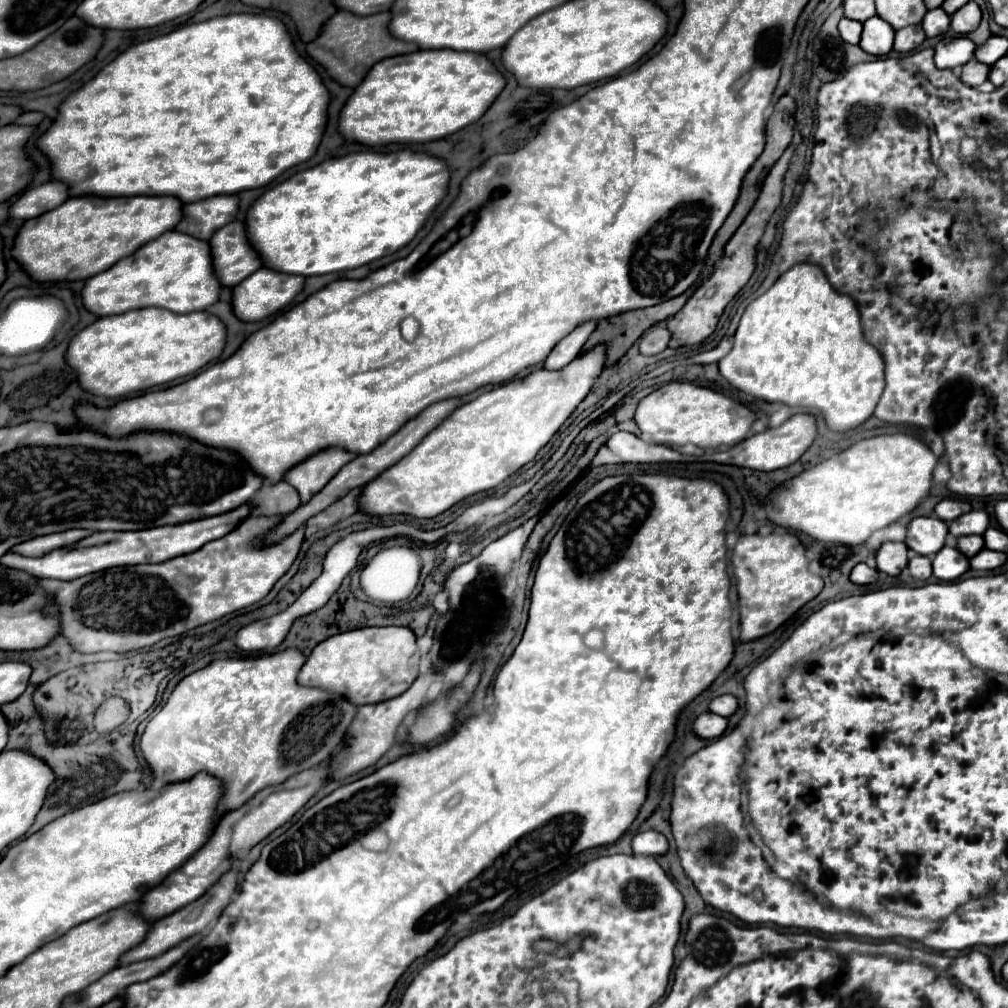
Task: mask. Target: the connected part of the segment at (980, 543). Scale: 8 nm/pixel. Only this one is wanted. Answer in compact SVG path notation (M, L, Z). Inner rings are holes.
M968 535L966 539L958 539L958 545L956 545L968 559L978 555L978 551L984 549L984 539L980 535Z

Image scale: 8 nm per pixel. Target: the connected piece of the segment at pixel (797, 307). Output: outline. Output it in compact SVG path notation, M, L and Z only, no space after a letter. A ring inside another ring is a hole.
M804 263L786 271L764 295L746 307L734 335L734 347L718 367L720 375L738 391L768 403L816 409L834 433L844 433L866 423L884 391L884 361L862 335L856 303L848 295L834 291L820 267Z

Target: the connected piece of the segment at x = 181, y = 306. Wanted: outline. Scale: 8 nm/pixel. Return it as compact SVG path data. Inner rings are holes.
M166 231L142 245L134 255L120 259L114 267L90 277L82 291L86 309L104 317L142 307L162 307L174 313L204 311L220 299L222 283L214 273L208 241L180 231Z

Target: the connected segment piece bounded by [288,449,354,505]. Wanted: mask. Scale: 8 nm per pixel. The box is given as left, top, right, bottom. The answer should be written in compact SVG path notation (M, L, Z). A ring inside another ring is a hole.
M326 449L326 451L320 451L316 455L312 455L304 463L292 467L290 473L288 473L288 479L290 479L290 485L298 489L300 505L308 503L316 493L320 493L326 487L326 483L350 459L354 459L354 455L348 453L348 451Z

